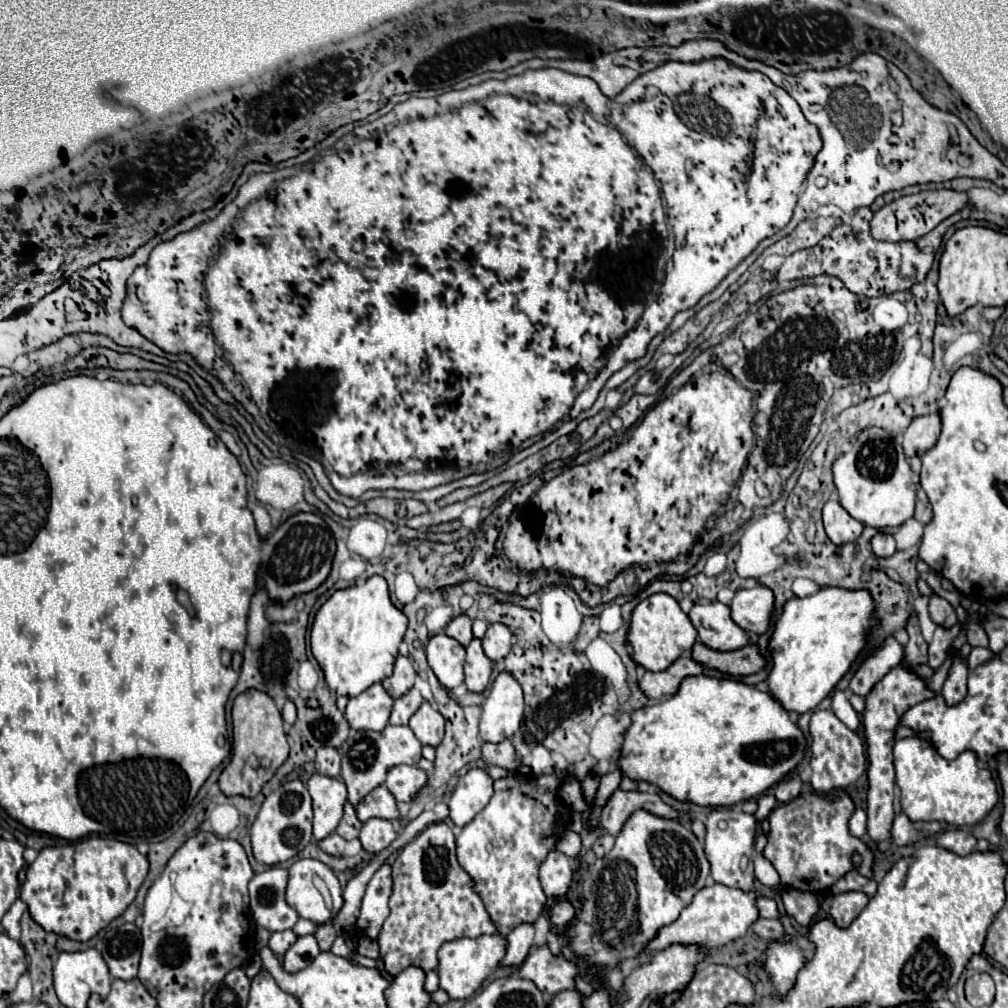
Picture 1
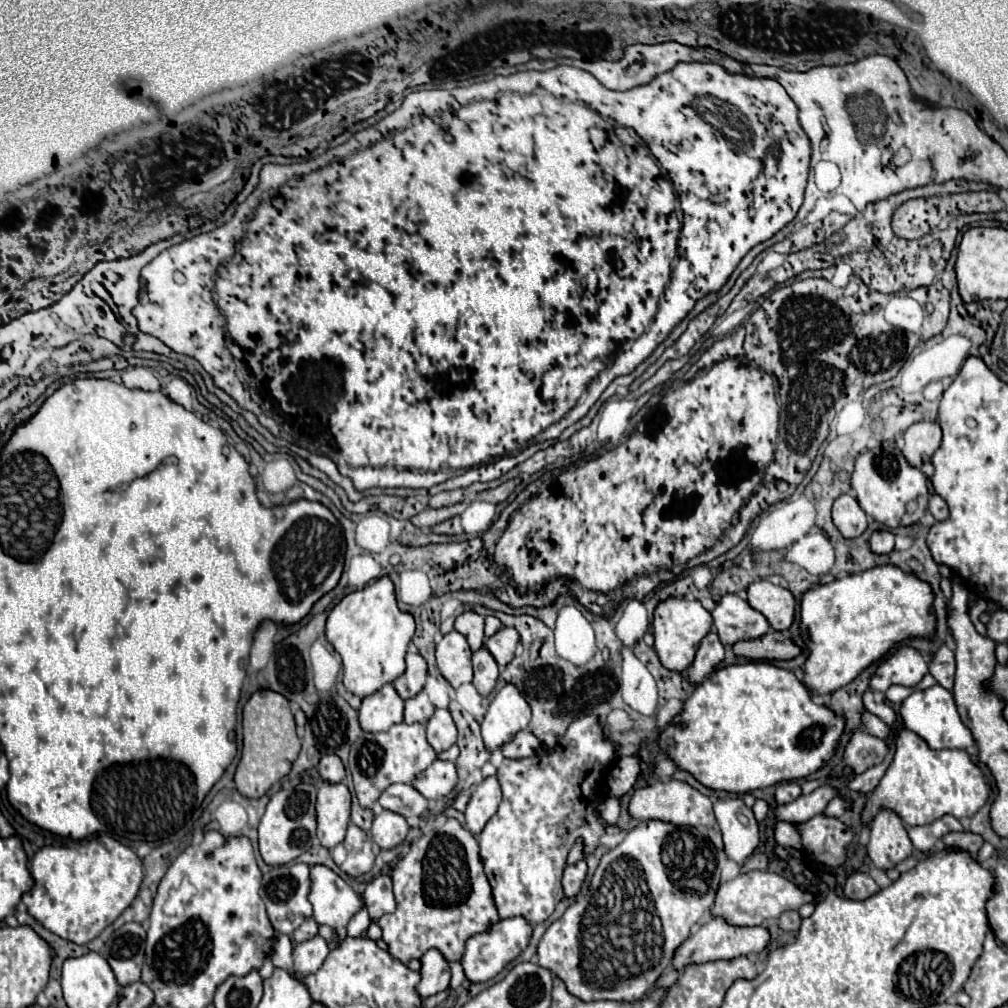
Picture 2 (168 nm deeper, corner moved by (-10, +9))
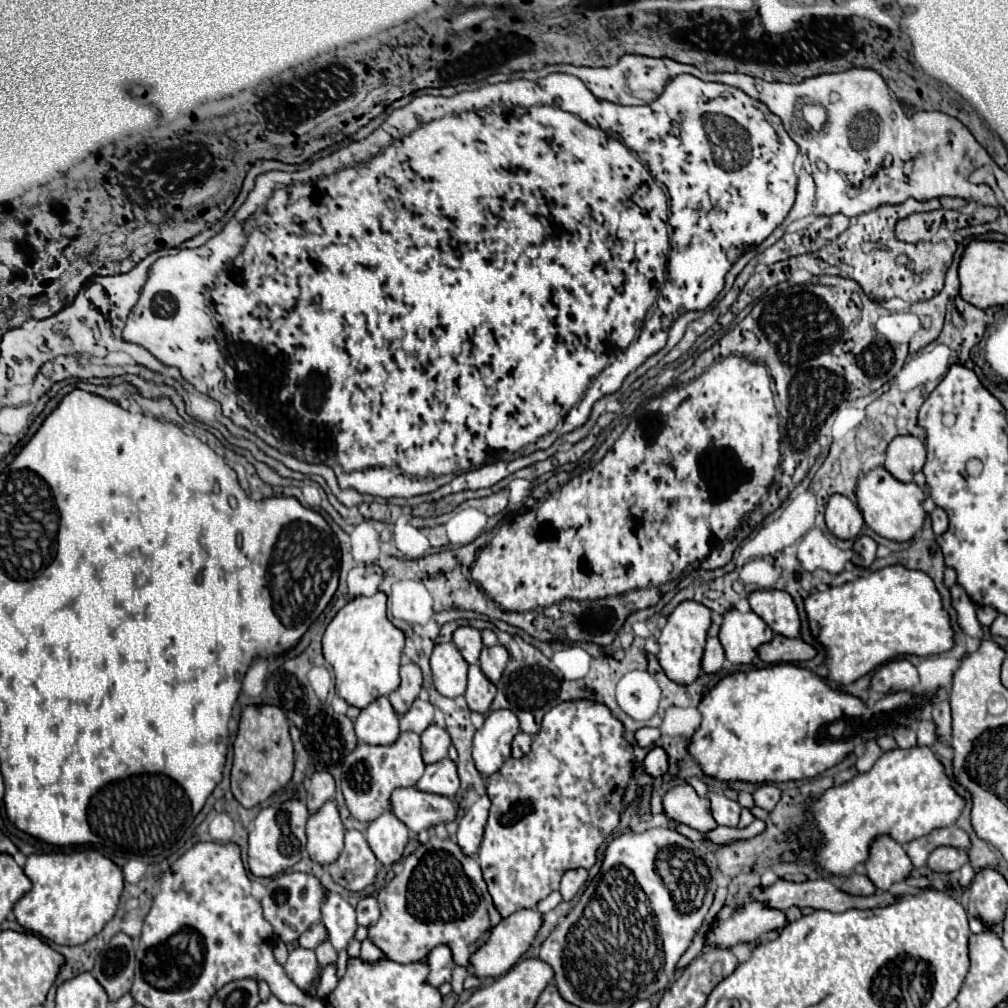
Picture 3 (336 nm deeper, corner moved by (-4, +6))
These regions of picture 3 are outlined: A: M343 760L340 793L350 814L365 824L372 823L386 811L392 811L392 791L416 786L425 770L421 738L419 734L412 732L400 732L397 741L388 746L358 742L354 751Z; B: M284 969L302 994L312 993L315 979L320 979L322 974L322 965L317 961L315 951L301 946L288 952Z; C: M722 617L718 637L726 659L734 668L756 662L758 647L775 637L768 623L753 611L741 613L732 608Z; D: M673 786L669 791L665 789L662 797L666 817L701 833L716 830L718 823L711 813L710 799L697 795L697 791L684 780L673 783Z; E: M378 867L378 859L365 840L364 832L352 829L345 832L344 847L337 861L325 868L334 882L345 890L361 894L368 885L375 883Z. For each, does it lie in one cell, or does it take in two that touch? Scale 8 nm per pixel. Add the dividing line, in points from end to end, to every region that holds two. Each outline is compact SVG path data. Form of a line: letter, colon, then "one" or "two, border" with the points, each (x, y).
A: one
B: one
C: one
D: one
E: one

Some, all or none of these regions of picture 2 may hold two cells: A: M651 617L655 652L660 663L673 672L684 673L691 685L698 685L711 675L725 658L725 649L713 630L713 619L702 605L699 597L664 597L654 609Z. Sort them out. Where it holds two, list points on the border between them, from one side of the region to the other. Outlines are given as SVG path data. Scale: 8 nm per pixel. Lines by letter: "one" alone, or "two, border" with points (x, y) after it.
A: two, border (712, 631), (708, 632), (699, 641), (694, 657), (683, 670), (684, 672)

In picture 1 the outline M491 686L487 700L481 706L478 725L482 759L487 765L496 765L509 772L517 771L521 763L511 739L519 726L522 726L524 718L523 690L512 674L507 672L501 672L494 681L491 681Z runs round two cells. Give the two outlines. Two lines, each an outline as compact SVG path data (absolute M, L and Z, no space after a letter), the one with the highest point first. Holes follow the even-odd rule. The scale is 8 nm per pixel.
M501 672L491 681L491 686L481 706L478 725L481 743L512 739L524 718L523 690L512 674Z
M505 739L501 743L482 742L481 744L482 759L487 765L496 765L509 772L517 771L521 767L511 739Z

